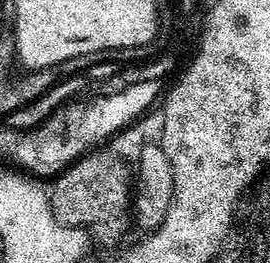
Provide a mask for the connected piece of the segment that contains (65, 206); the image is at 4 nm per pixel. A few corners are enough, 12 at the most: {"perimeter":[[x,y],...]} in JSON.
{"perimeter":[[105,148],[52,179],[65,226],[101,241],[131,226],[131,166]]}

